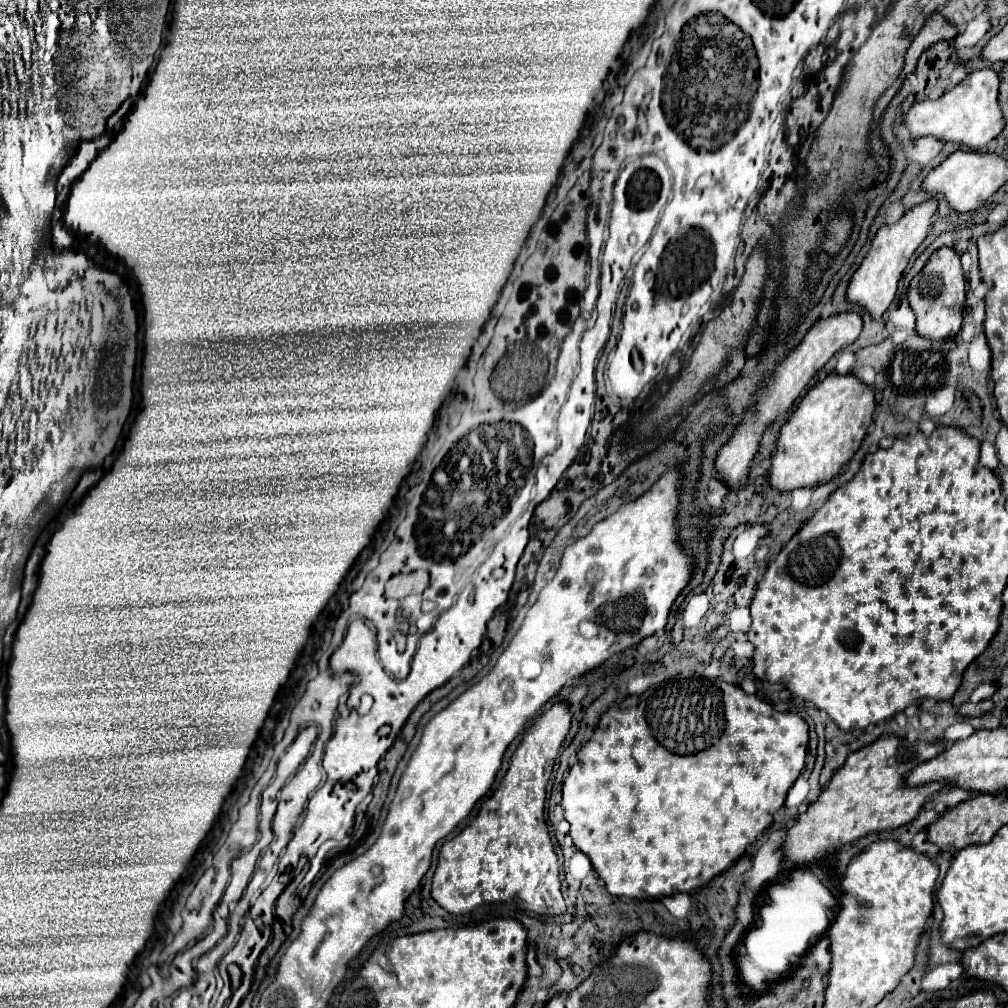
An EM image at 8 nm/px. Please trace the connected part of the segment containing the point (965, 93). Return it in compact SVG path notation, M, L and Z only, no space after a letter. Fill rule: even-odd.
M991 68L971 72L963 82L949 88L941 98L913 104L905 116L905 126L911 132L911 138L917 140L923 136L935 136L947 142L957 142L971 150L983 148L1005 128L999 106L999 82L999 74Z

